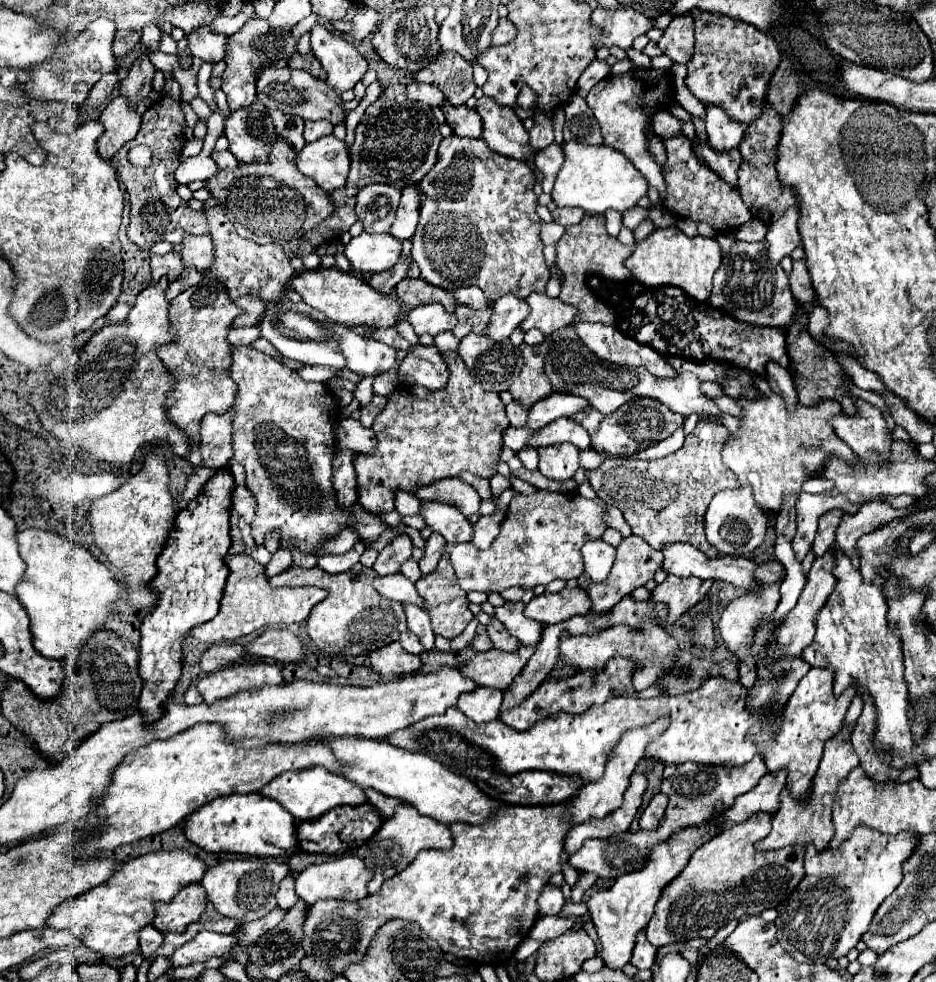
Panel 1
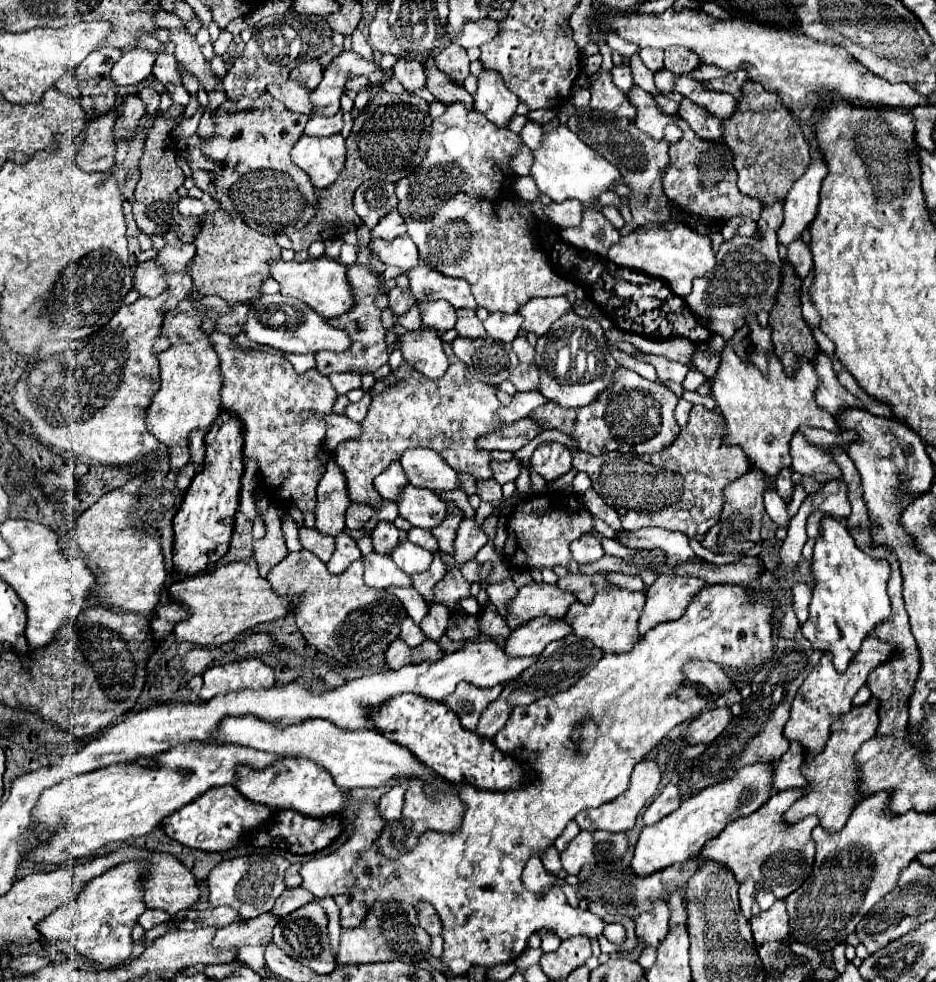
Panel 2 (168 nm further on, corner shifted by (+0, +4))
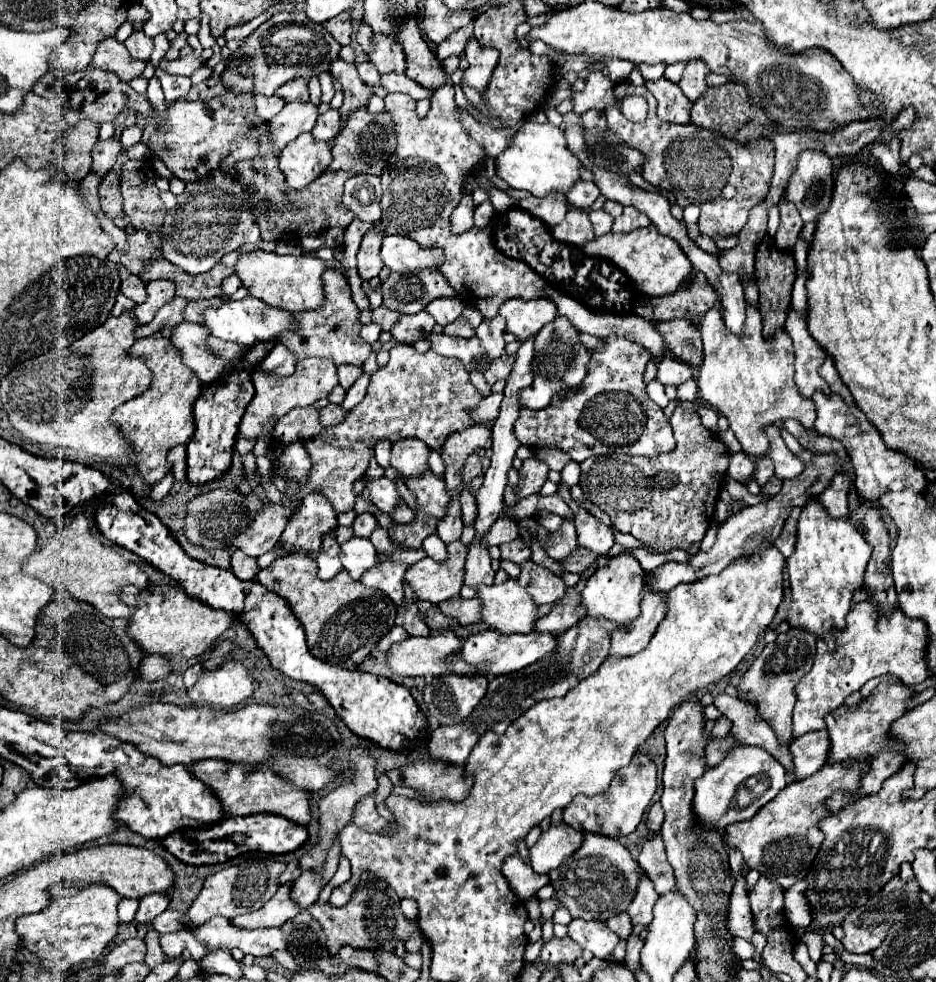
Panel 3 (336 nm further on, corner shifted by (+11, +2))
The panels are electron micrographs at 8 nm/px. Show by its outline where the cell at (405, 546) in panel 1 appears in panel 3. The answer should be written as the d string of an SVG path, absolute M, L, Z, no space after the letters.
M361 513L353 521L353 531L357 537L369 537L375 527L377 527L377 521L371 513Z

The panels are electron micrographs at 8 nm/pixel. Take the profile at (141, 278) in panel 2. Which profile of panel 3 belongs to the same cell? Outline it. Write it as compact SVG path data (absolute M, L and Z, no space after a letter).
M119 267L119 277L121 277L121 293L131 301L135 301L137 305L141 305L147 297L145 283L137 275L129 273L125 267Z

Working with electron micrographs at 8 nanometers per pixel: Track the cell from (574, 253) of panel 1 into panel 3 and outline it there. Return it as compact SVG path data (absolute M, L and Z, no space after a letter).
M569 209L565 221L561 221L561 225L555 225L551 229L551 233L557 241L571 243L577 247L583 247L587 241L595 239L593 225L591 225L587 213L581 209Z

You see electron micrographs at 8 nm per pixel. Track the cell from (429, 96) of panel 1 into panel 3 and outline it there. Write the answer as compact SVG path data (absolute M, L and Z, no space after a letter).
M385 33L371 35L369 61L379 69L379 73L405 73L405 53L401 45L393 37L385 37Z

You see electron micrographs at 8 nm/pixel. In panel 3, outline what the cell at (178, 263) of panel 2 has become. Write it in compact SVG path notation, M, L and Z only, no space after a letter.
M129 231L127 243L129 243L129 247L125 253L119 251L117 247L113 247L109 253L109 261L127 267L135 275L139 275L141 269L145 269L149 257L161 257L161 253L151 245L145 231Z

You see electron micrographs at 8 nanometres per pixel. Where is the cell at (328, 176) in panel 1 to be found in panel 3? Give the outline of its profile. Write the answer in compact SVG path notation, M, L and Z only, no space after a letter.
M301 133L279 155L279 169L291 189L303 189L315 181L331 163L331 145Z

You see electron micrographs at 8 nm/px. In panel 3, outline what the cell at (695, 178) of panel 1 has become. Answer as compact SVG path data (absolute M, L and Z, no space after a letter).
M629 81L617 83L615 93L617 99L623 99L627 95L641 95L647 99L649 105L647 117L641 123L631 123L629 119L625 119L619 111L619 105L613 105L613 109L605 109L609 133L615 133L625 145L645 155L645 165L641 171L643 179L653 187L661 187L675 193L677 205L681 207L687 207L691 203L703 207L711 203L711 209L701 209L699 229L713 241L723 239L731 233L739 233L747 223L751 207L763 203L767 197L769 179L773 173L773 143L769 139L761 139L749 145L741 145L727 139L723 133L701 129L695 123L663 123L655 113L655 97L645 87L637 87Z

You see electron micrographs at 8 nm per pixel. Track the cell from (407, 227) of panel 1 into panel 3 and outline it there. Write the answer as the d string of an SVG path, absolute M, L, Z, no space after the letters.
M379 221L373 225L373 229L365 235L365 239L361 243L361 249L357 253L357 261L359 261L359 277L363 281L377 277L379 271L383 269L383 261L379 257L379 247L381 247L383 235L385 235L385 229Z

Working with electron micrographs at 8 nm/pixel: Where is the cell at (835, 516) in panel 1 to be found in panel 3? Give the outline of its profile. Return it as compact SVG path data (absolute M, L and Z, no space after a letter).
M791 509L791 515L787 517L787 521L783 525L783 531L775 541L775 547L783 553L783 557L789 557L789 553L795 547L795 539L797 539L797 529L795 527L797 527L799 513L801 513L801 509Z

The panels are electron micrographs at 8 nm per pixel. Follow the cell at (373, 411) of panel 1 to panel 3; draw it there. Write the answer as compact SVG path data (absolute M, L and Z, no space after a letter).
M329 403L329 405L323 407L323 409L319 409L319 421L321 421L321 425L325 425L325 427L331 427L331 425L341 423L345 415L347 415L347 413L345 413L339 405L333 405L333 403Z

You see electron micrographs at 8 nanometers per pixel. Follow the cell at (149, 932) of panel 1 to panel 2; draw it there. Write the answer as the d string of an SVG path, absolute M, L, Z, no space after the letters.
M146 909L138 919L138 923L144 927L144 931L152 929L154 925L166 923L166 921L170 921L170 915L166 911L160 911L160 909Z

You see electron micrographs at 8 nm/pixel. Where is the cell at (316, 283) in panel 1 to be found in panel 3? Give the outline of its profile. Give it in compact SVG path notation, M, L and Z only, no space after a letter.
M249 251L239 257L235 265L235 275L241 279L241 287L245 287L251 297L257 297L277 309L299 313L305 309L317 309L323 303L321 275L325 269L325 261L321 261L315 255L293 257L265 251Z

